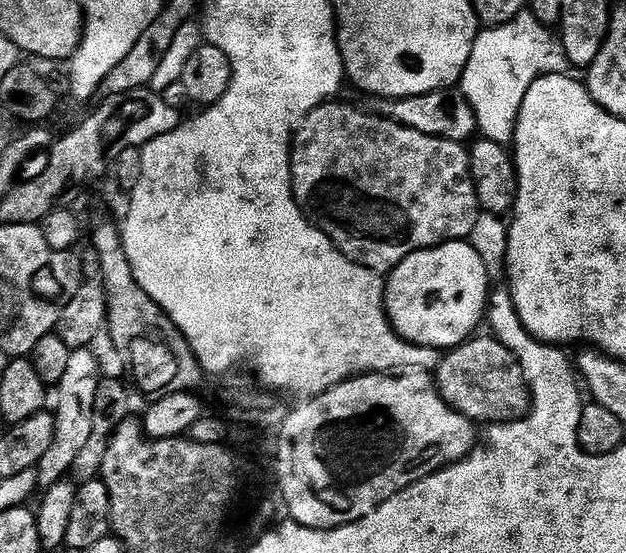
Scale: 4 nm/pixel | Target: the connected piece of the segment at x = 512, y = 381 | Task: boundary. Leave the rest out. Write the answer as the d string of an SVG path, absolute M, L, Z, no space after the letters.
M486 335L466 340L440 359L433 372L435 387L447 405L472 422L484 420L484 425L490 426L520 420L531 407L531 394L519 359L494 335Z

